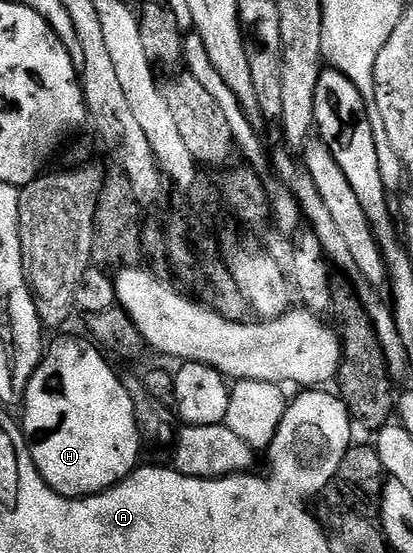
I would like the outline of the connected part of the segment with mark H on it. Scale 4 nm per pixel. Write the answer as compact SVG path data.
M71 339L50 348L40 359L21 404L21 426L33 465L66 499L100 495L116 487L141 459L133 401L122 378L106 363L104 352L87 343Z

